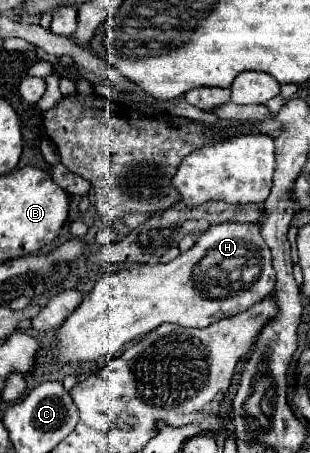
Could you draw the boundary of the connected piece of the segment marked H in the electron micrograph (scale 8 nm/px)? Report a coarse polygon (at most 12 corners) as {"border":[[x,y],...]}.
{"border":[[259,225],[103,277],[57,333],[97,361],[163,323],[207,327],[275,287]]}

